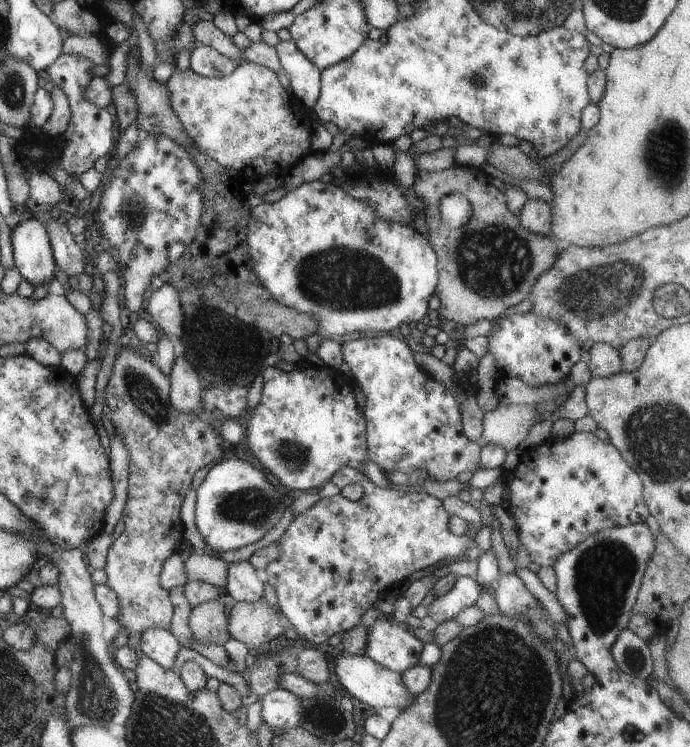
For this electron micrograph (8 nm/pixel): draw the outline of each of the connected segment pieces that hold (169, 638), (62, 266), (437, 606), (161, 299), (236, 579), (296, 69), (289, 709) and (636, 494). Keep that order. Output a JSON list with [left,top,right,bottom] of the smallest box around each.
[[137,629,180,670],[45,219,85,278],[425,576,482,624],[145,282,182,341],[224,561,263,604],[273,41,320,110],[261,689,301,731],[499,431,650,567]]

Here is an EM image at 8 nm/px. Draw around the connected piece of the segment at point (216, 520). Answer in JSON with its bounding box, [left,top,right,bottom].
[195,458,287,553]

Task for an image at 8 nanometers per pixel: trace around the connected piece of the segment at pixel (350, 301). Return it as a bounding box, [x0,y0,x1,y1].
[246,179,438,341]

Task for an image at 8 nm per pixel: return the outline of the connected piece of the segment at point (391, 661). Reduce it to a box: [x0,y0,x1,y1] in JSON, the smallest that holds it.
[364,615,423,674]

